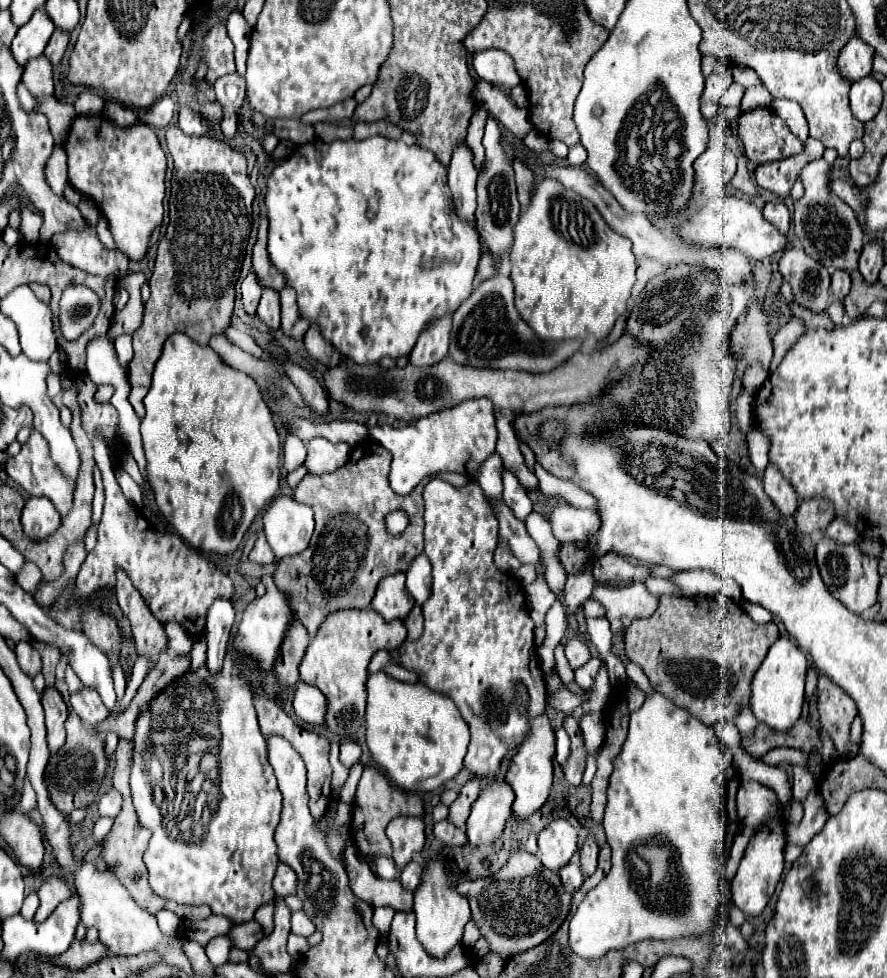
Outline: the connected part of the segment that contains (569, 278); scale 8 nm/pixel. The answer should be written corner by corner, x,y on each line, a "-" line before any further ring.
544,178
536,184
530,206
520,214
514,226
510,262
516,308
522,320
538,334
540,340
604,340
610,334
616,318
626,312
638,268
632,254
632,242
616,234
604,222
596,206
592,206
592,202
580,198
580,194
574,190
566,190
566,186
554,178

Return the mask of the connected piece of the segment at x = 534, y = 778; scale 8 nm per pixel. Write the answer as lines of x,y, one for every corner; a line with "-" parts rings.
542,714
540,718
534,718
534,722
530,722
526,740
512,756
512,762
506,772
506,782
512,786
516,794
516,800
512,804
512,812
516,818
528,818
536,810
540,810
542,804
546,802
548,792
552,788
552,760
554,760
554,730
550,726
548,716

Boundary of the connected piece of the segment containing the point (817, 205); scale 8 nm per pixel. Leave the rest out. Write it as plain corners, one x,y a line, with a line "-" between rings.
820,158
804,166
804,170
800,172
800,182
804,184
804,196
794,204
794,234
802,242
806,254
816,258
822,266
826,266
828,270
846,270
852,274
858,268
864,236
856,220
846,218
838,222
838,216
854,216
854,212
844,200
832,194
832,188
828,186
830,168
832,166

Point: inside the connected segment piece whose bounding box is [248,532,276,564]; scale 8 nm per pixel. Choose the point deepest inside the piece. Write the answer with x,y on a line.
261,554

